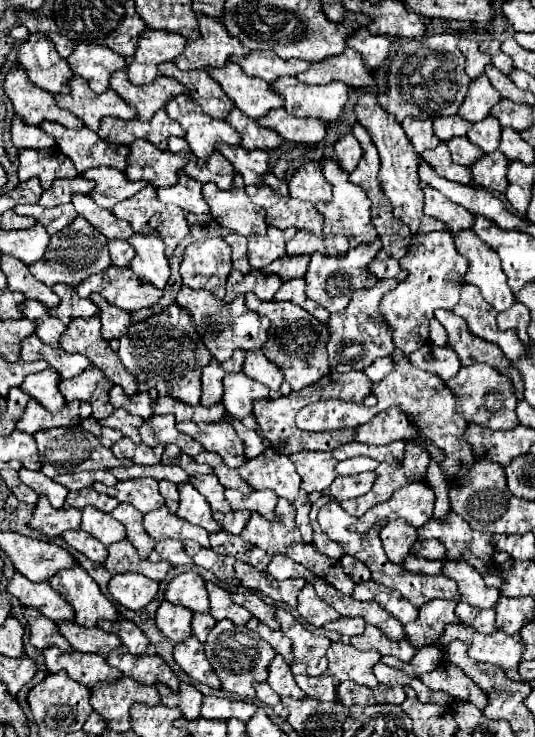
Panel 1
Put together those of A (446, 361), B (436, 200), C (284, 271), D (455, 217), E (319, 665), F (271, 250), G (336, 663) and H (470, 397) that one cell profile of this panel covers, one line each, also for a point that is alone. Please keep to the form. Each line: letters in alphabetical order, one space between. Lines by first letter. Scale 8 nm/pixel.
A
B D
C
E
F
G
H

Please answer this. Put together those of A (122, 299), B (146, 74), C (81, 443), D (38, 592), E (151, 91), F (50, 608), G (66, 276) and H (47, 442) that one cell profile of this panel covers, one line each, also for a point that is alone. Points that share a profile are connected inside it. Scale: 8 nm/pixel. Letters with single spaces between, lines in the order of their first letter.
A
B
C H
D F
E
G

